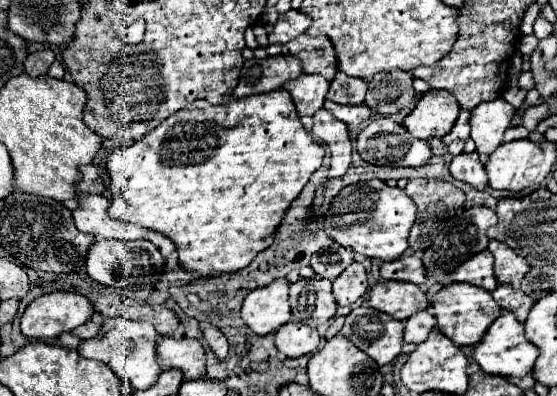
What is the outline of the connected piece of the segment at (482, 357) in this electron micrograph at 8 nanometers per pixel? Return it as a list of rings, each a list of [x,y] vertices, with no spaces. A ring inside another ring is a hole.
[[[504,310],[488,328],[484,338],[474,348],[474,360],[480,364],[480,368],[486,374],[498,374],[498,376],[526,376],[532,372],[532,366],[538,358],[536,346],[526,340],[524,336],[524,324],[516,320],[516,316],[508,310]]]

